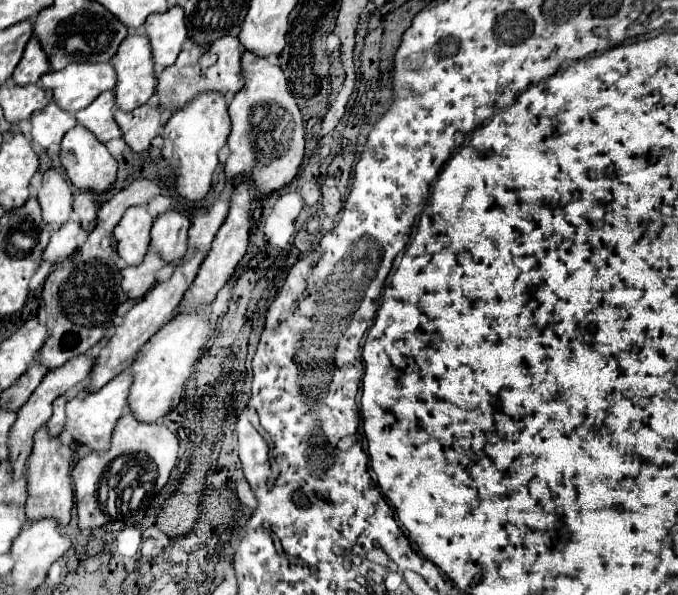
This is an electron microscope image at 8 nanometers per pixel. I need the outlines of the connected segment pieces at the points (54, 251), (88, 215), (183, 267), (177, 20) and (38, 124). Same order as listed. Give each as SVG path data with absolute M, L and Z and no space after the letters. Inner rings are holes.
M69 219L65 225L61 225L49 239L49 245L43 251L43 261L47 263L61 263L63 259L71 257L77 251L77 237L79 237L81 229L79 223L75 219Z
M79 193L73 201L73 213L75 219L81 223L83 231L91 231L97 221L97 201L93 193Z
M197 253L193 255L191 261L185 261L185 263L179 263L177 271L173 273L173 277L169 281L163 281L163 283L157 283L141 301L137 301L129 311L127 315L123 317L123 323L121 327L117 327L115 335L107 341L107 345L99 351L99 355L95 357L95 363L93 363L93 369L91 369L91 375L89 375L89 385L87 385L87 391L97 391L101 389L105 383L109 383L115 375L123 373L125 369L131 367L131 363L135 361L137 357L137 351L173 317L175 309L179 307L185 291L191 287L195 275L197 275L197 269L201 265L201 261L205 259L205 253Z
M177 5L165 13L153 13L145 19L145 33L151 41L153 63L169 67L175 63L181 53L183 43L187 41L185 13Z
M53 101L41 109L41 111L35 111L31 115L31 135L33 135L33 141L47 149L55 143L61 143L63 135L73 129L77 125L75 117L63 109L59 109Z

